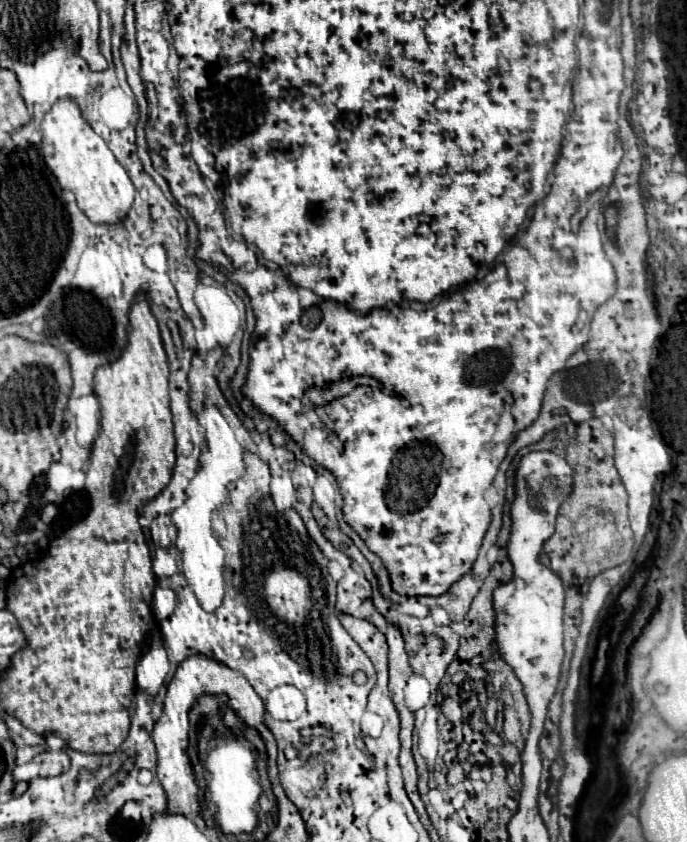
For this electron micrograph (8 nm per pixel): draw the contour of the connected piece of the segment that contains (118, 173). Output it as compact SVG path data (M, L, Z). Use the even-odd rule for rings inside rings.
M59 98L41 122L41 154L61 188L75 194L77 206L95 224L115 224L123 220L133 204L135 188L127 170L117 162L105 140L83 118L73 98Z

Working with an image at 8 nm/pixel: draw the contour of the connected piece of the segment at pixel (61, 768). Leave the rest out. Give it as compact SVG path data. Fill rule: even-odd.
M47 750L39 756L33 758L33 762L39 766L39 776L59 776L67 770L69 766L69 756L67 752L53 752L53 750Z

